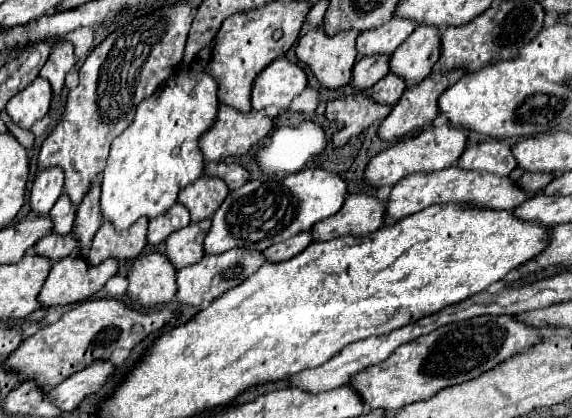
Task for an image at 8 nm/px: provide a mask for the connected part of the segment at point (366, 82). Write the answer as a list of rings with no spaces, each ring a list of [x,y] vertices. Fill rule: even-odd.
[[[363,57],[353,67],[353,89],[363,91],[373,87],[389,71],[391,57]]]

